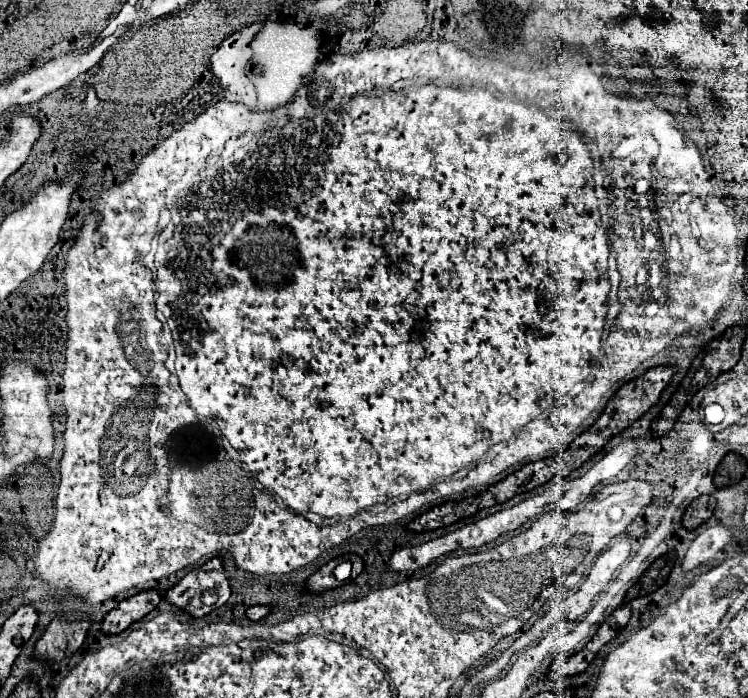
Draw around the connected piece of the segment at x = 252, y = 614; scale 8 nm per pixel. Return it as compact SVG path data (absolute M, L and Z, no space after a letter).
M256 605L256 607L250 607L248 611L246 611L246 617L250 619L250 621L260 621L260 619L264 619L264 617L268 617L270 615L270 607L268 605Z

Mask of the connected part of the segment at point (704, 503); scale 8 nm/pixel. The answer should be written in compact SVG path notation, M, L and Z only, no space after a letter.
M702 497L702 499L692 501L692 505L684 511L682 525L692 531L704 521L708 521L710 517L712 517L712 497Z

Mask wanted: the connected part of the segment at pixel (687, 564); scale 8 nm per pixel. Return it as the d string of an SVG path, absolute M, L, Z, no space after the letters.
M716 525L716 527L708 527L704 529L690 545L690 549L686 551L686 557L682 561L682 569L690 571L698 565L708 563L718 551L724 549L724 545L732 539L732 531L726 529L724 525Z

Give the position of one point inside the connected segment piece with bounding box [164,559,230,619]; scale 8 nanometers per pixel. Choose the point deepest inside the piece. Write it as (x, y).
(187, 594)

